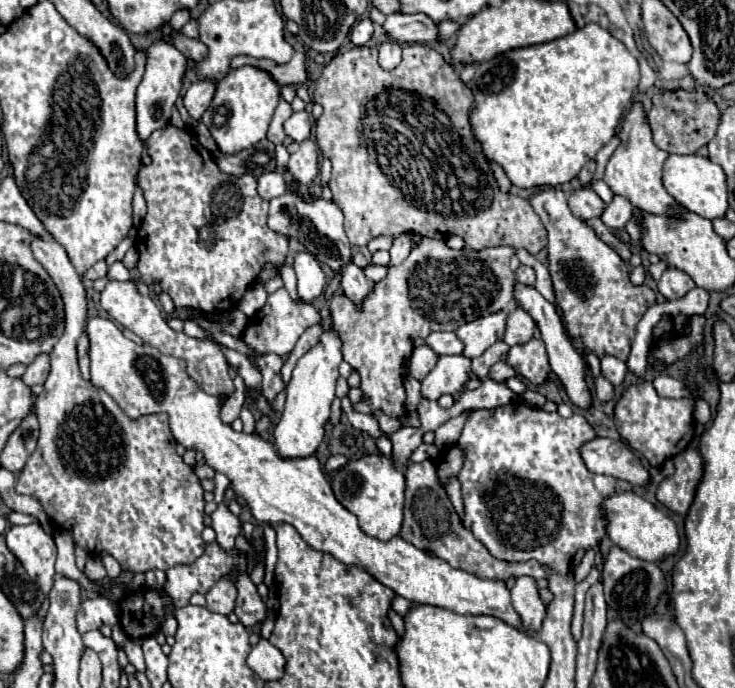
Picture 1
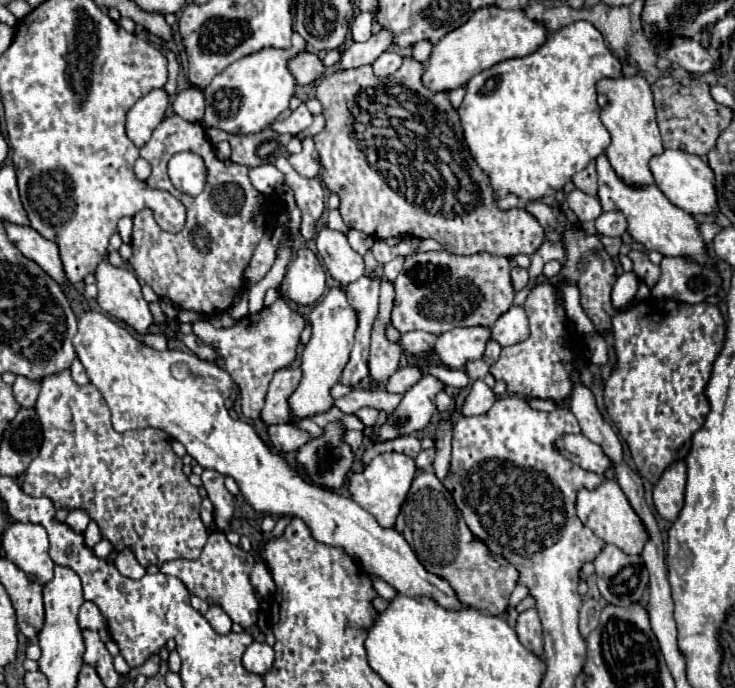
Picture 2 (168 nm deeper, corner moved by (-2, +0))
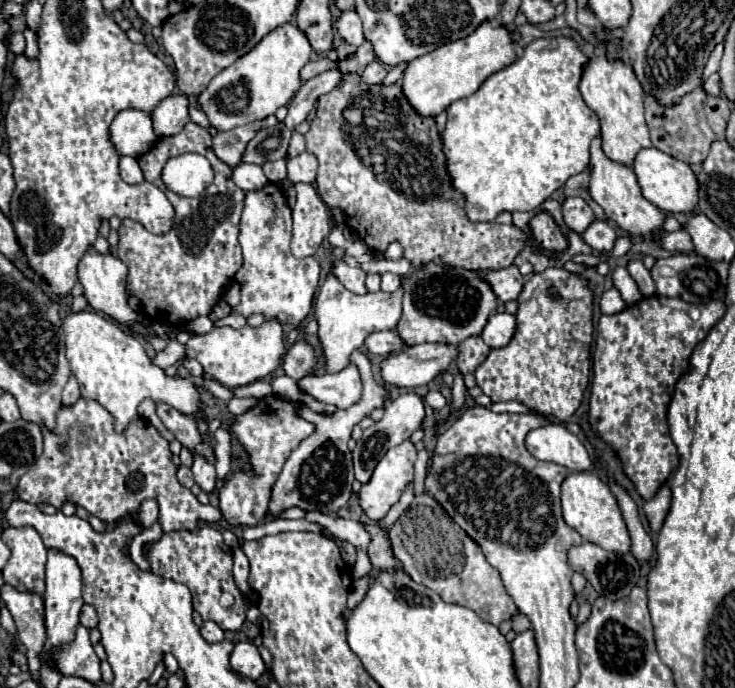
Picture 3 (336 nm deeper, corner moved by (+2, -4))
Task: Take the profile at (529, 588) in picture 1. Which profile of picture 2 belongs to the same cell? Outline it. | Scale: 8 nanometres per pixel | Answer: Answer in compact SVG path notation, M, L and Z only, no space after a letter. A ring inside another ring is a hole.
M535 608L519 614L517 618L517 626L515 632L521 640L521 644L525 648L529 648L535 656L543 656L543 636L541 636L541 622L539 622L539 614Z

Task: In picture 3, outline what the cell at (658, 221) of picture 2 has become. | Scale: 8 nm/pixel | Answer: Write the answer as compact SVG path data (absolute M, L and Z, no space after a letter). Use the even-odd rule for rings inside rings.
M599 136L591 142L589 174L591 174L591 184L589 184L591 198L605 210L607 220L615 222L629 236L637 236L637 238L645 238L645 240L657 240L657 242L665 236L665 230L661 228L663 222L665 222L665 214L655 204L651 204L649 200L643 198L641 186L639 186L637 176L635 176L635 172L631 168L621 166L617 162L611 162L603 154Z

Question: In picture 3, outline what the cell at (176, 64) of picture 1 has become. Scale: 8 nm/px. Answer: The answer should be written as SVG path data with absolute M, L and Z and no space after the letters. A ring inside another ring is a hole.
M135 108L121 110L111 124L111 138L125 156L139 158L157 138L153 132L151 114Z

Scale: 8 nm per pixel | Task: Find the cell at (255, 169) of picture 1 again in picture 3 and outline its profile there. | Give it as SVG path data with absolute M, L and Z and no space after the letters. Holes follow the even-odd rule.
M279 122L275 128L267 128L257 132L257 136L247 144L241 162L251 162L251 164L263 164L269 160L281 160L287 154L291 140L291 130Z

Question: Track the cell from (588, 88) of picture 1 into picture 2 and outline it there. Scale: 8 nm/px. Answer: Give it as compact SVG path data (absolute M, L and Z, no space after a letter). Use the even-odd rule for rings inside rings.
M581 20L549 34L533 54L499 62L473 76L467 82L467 94L457 112L471 156L489 176L495 198L515 194L529 202L553 196L575 172L603 154L611 138L599 118L601 108L597 104L595 86L601 78L617 78L621 74L621 62L605 46L601 32L593 24Z

